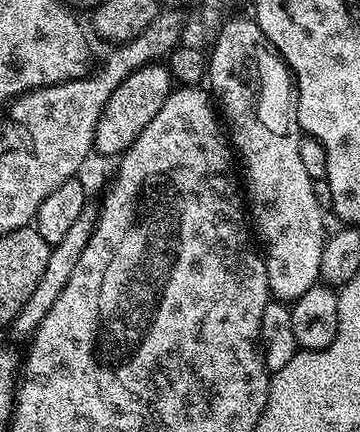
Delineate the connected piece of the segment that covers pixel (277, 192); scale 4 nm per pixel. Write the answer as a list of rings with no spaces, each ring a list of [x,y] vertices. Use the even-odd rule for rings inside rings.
[[[244,16],[230,17],[221,26],[220,33],[215,33],[211,48],[206,84],[222,113],[231,147],[242,165],[242,180],[246,185],[246,204],[250,209],[250,220],[255,231],[256,228],[260,231],[259,243],[262,245],[264,265],[268,271],[268,291],[275,299],[277,296],[280,300],[291,302],[306,294],[306,290],[310,290],[320,280],[322,246],[326,239],[326,212],[319,208],[317,199],[314,198],[312,179],[310,174],[306,174],[302,157],[298,155],[302,133],[292,74],[266,38],[266,34],[262,34],[255,19],[249,17],[248,20]]]

